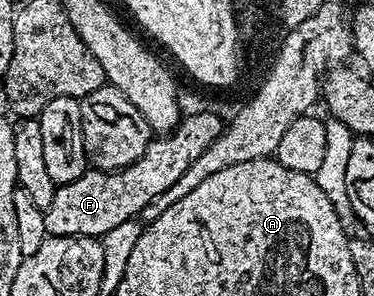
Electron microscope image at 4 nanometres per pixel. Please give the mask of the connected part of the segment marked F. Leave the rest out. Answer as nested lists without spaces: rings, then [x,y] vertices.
[[[193,112],[182,115],[177,121],[177,127],[171,132],[158,135],[150,139],[145,152],[131,166],[122,168],[120,172],[102,172],[100,170],[87,170],[78,180],[70,184],[60,185],[51,198],[51,206],[44,209],[45,213],[45,231],[51,236],[96,236],[104,238],[108,232],[115,230],[119,222],[140,217],[144,213],[145,207],[151,203],[167,186],[179,182],[179,178],[211,146],[211,142],[219,135],[223,127],[223,120],[220,120],[213,112]]]

